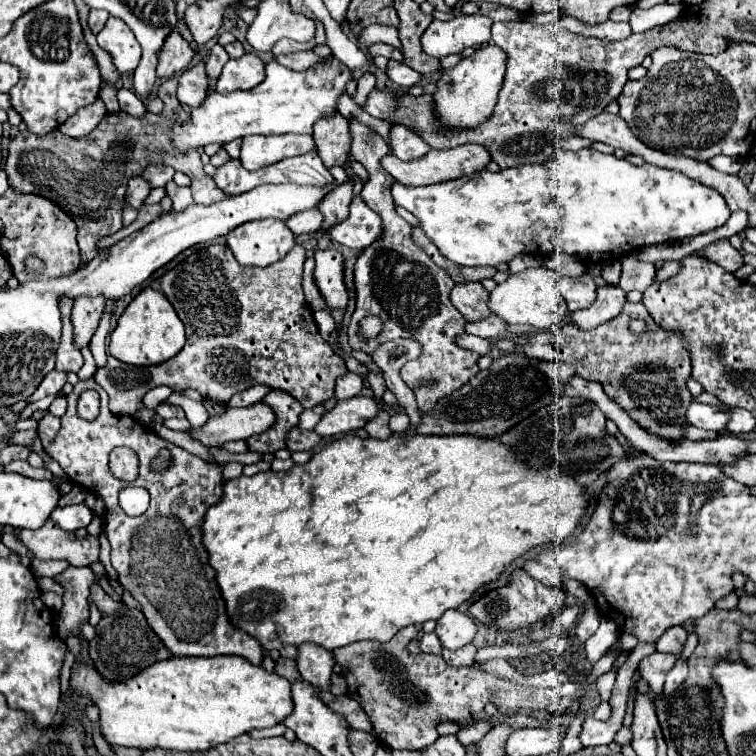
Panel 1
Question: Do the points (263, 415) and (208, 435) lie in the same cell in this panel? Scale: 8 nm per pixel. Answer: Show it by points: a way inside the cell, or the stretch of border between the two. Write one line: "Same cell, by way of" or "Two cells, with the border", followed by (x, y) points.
Same cell, by way of (238, 416)

